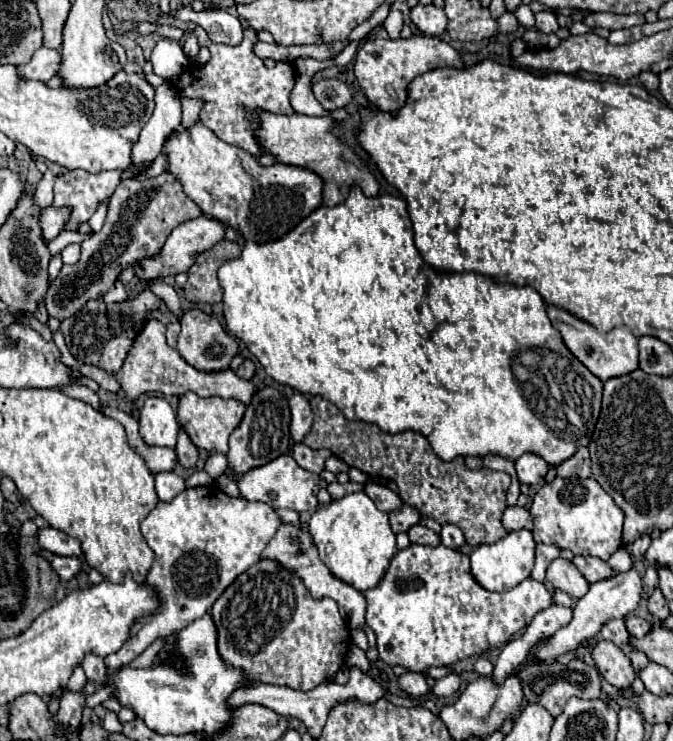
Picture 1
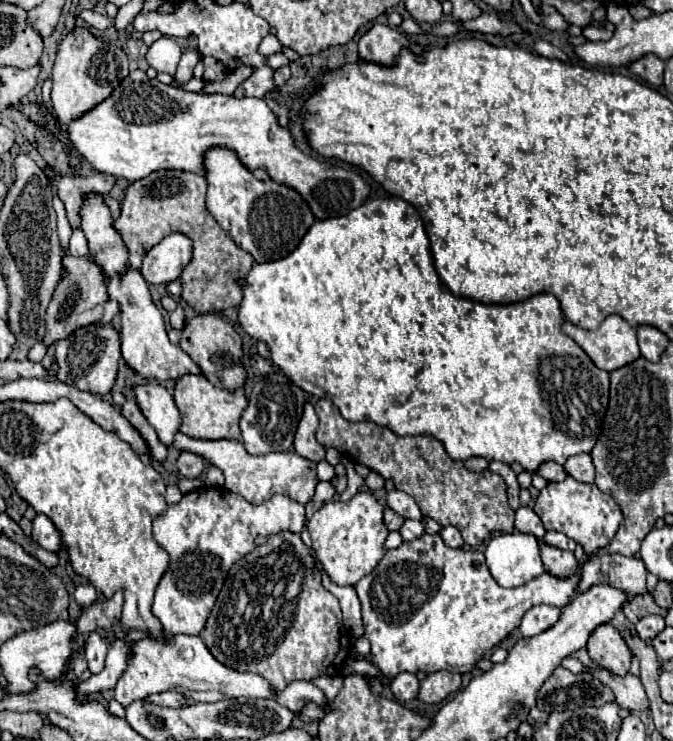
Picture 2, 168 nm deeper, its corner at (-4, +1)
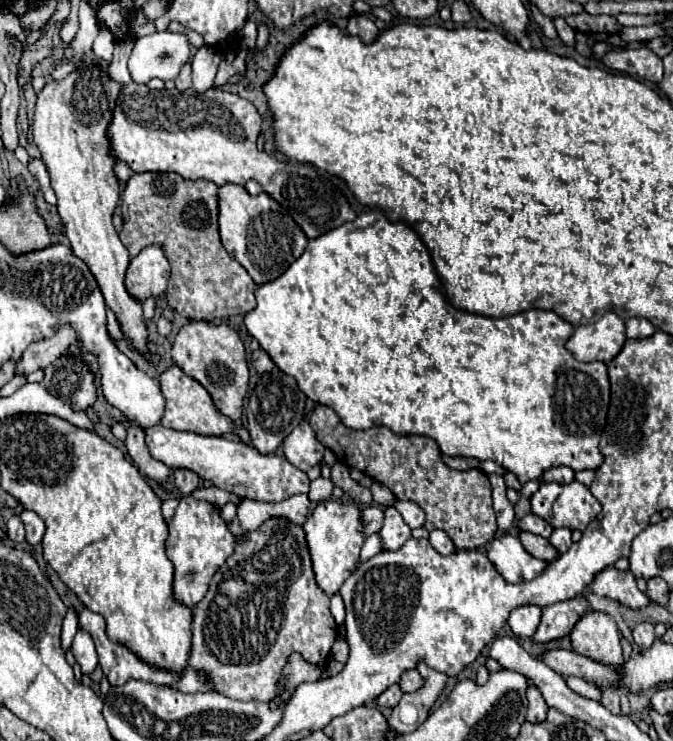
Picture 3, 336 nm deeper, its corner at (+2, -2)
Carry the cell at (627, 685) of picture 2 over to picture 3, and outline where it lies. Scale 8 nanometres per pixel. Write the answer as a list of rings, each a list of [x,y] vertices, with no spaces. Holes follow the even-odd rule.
[[[553,649],[553,651],[543,653],[539,659],[563,677],[575,675],[575,677],[581,677],[589,683],[595,683],[597,687],[617,687],[619,677],[609,665],[597,663],[589,657],[583,657],[583,655],[575,653],[575,651]]]

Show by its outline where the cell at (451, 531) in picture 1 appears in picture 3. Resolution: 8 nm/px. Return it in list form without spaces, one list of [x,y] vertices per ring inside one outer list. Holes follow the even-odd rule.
[[[435,529],[435,531],[429,535],[429,543],[431,543],[433,549],[435,549],[437,553],[441,553],[441,555],[451,555],[451,553],[455,551],[455,545],[453,545],[451,537],[449,537],[445,531],[441,531],[441,529]]]

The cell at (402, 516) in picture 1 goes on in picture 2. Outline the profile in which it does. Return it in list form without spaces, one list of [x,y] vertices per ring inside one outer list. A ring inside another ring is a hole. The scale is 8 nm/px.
[[[385,508],[385,518],[383,518],[383,522],[385,522],[385,526],[387,526],[389,530],[399,530],[401,524],[405,522],[405,518],[403,518],[403,516],[397,516],[397,512],[393,512],[391,508]]]

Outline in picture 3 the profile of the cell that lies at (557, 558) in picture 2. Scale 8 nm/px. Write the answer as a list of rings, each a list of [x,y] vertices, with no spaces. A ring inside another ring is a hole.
[[[521,531],[521,533],[519,533],[519,541],[521,541],[521,545],[523,545],[533,557],[537,557],[537,559],[553,561],[553,559],[559,555],[559,553],[555,551],[555,547],[553,547],[547,539],[543,539],[543,537],[539,537],[539,535]]]

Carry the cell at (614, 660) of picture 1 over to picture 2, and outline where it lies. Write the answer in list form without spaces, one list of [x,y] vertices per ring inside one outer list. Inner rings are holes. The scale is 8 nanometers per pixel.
[[[601,624],[593,630],[587,642],[587,650],[599,668],[605,668],[617,676],[629,674],[631,650],[627,648],[619,630],[615,630],[611,624]]]

